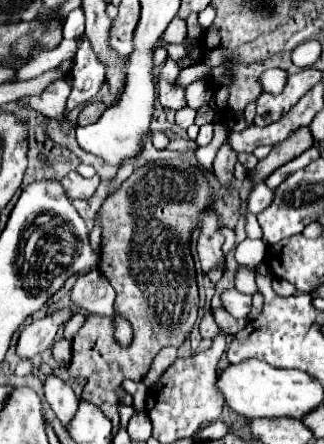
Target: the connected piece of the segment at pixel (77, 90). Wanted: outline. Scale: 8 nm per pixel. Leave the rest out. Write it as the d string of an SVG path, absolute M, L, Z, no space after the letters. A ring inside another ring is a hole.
M86 36L78 38L78 52L72 62L70 76L72 76L72 94L68 98L64 114L68 114L72 108L80 104L90 102L106 82L106 66L98 60Z

